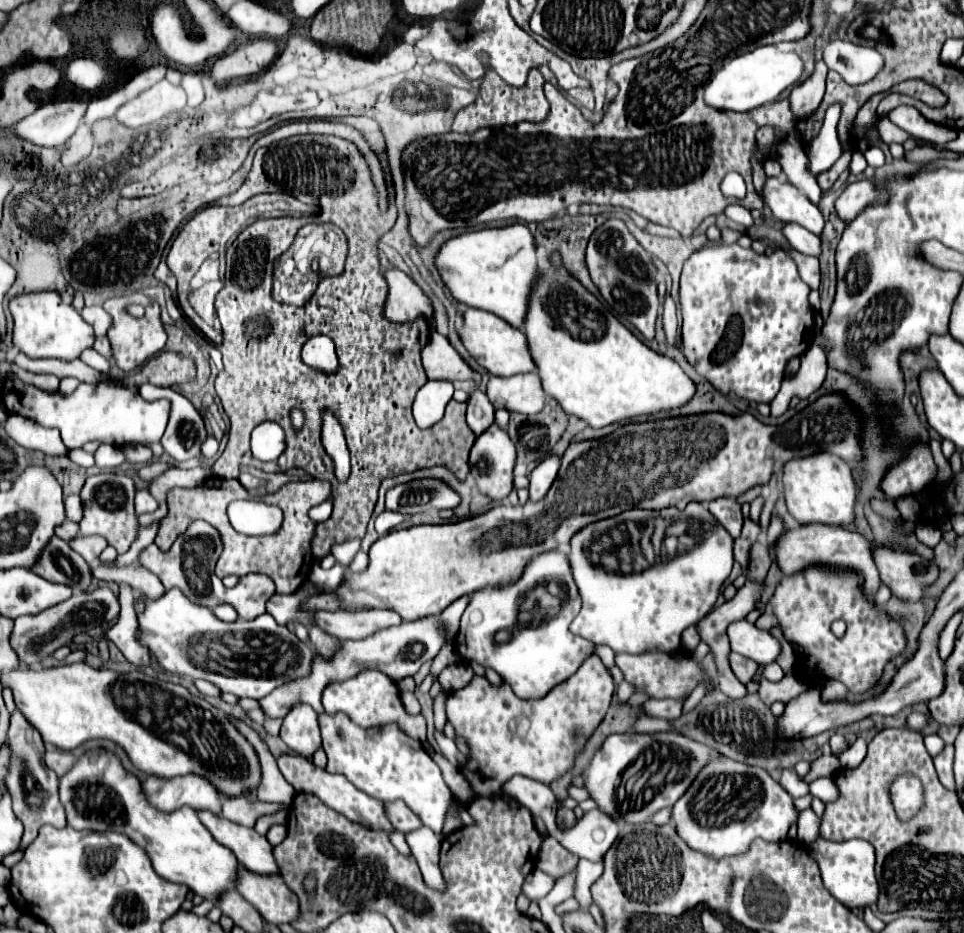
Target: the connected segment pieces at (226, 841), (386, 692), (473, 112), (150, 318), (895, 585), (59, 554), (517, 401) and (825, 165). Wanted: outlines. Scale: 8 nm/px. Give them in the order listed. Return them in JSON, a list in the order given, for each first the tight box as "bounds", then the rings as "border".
[{"bounds":[196,811,278,873],"border":[[[196,811],[202,825],[208,827],[212,837],[224,847],[232,849],[236,859],[254,873],[278,873],[272,845],[264,835],[258,835],[254,829],[232,823],[220,815],[208,811]]]},{"bounds":[322,671,426,743],"border":[[[362,671],[356,679],[332,683],[324,689],[322,703],[324,703],[324,711],[328,715],[344,711],[360,727],[380,727],[380,725],[396,723],[396,725],[400,725],[400,729],[404,729],[404,733],[426,743],[426,721],[424,721],[424,717],[422,715],[408,715],[404,711],[396,683],[390,677],[386,677],[384,673]]]},{"bounds":[452,68,548,133],"border":[[[533,68],[526,83],[528,83],[526,87],[508,85],[500,75],[492,73],[492,69],[488,69],[488,73],[484,73],[484,77],[482,77],[478,99],[472,105],[468,105],[456,113],[452,129],[458,133],[474,133],[480,127],[500,127],[500,125],[512,125],[516,121],[542,121],[548,113],[548,101],[542,93],[545,79],[537,68]]]},{"bounds":[104,295,166,373],"border":[[[128,295],[126,297],[114,297],[114,299],[108,299],[104,303],[104,309],[114,319],[114,325],[108,331],[108,341],[110,341],[110,347],[112,347],[112,359],[116,361],[116,367],[120,367],[126,373],[140,367],[146,359],[156,355],[158,351],[162,351],[164,343],[166,343],[166,331],[164,331],[162,321],[160,321],[158,303],[140,303],[144,307],[144,311],[146,311],[144,317],[132,317],[126,311],[128,305],[132,305],[132,295],[130,297]]]},{"bounds":[872,543,938,601],"border":[[[876,543],[872,545],[872,555],[876,557],[880,579],[890,585],[892,595],[902,597],[904,601],[924,597],[924,587],[938,579],[938,565],[924,557],[898,553]]]},{"bounds":[32,537,92,593],"border":[[[52,537],[32,571],[52,583],[68,585],[74,593],[86,591],[92,585],[92,567],[60,537]]]},{"bounds":[486,371,546,415],"border":[[[534,371],[512,377],[490,377],[486,395],[496,409],[508,409],[526,415],[540,413],[546,401],[542,381]]]},{"bounds":[806,105,842,175],"border":[[[840,105],[828,107],[820,133],[814,137],[814,141],[806,149],[808,159],[810,159],[810,171],[814,175],[830,169],[842,153],[842,145],[836,135],[838,121],[840,121]]]}]

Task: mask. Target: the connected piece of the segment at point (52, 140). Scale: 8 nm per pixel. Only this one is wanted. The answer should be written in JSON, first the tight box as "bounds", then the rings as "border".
{"bounds":[10,101,88,147],"border":[[[52,101],[36,113],[24,117],[10,131],[42,147],[58,147],[66,143],[78,129],[88,101]]]}

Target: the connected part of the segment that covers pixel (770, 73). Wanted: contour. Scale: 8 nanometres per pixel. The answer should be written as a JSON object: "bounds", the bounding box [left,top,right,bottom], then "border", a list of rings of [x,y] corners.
{"bounds":[704,45,802,111],"border":[[[776,45],[758,47],[750,53],[742,53],[724,63],[722,69],[718,69],[716,75],[708,81],[704,101],[708,101],[708,105],[716,109],[750,111],[758,105],[776,101],[784,89],[796,85],[800,75],[802,75],[802,59],[796,53],[782,51]]]}

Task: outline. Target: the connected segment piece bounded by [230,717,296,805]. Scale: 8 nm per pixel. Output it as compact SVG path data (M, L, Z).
M230 717L230 723L246 737L246 741L254 747L258 759L260 759L260 767L262 767L262 781L258 785L258 799L260 801L268 801L268 803L284 803L284 805L290 805L294 795L296 795L296 789L282 777L282 773L278 771L278 765L276 765L276 759L274 755L270 753L268 745L262 741L262 737L250 727L246 725L242 719L236 719L236 717Z

